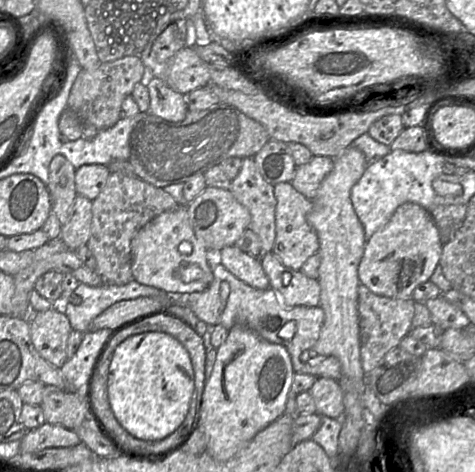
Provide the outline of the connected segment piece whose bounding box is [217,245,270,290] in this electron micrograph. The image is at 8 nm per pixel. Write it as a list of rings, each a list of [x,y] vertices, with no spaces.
[[[235,245],[221,249],[217,253],[217,261],[235,277],[254,288],[264,290],[270,287],[260,258],[243,252]]]

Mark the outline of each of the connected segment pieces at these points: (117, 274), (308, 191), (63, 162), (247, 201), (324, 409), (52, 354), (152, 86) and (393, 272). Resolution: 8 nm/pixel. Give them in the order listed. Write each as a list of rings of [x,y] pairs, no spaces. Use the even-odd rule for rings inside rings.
[[[110,172],[99,195],[92,200],[92,224],[87,246],[96,259],[95,271],[104,283],[125,285],[131,282],[131,241],[136,233],[159,214],[177,208],[179,203],[163,188],[138,177]]]
[[[312,156],[312,159],[295,171],[293,187],[309,200],[316,197],[324,178],[334,167],[334,158],[328,156]]]
[[[55,155],[49,165],[47,188],[51,199],[51,212],[56,215],[61,227],[68,220],[77,196],[75,171],[74,166],[63,155]]]
[[[253,157],[243,158],[238,175],[231,181],[230,191],[248,209],[251,215],[249,229],[260,239],[262,253],[272,252],[276,236],[277,205],[274,185],[265,181]]]
[[[317,377],[309,392],[315,401],[317,414],[321,417],[342,419],[344,398],[338,381],[326,377]]]
[[[62,307],[34,313],[29,321],[31,341],[49,363],[61,368],[68,360],[67,340],[72,331]]]
[[[148,76],[150,106],[146,113],[170,122],[182,121],[188,112],[186,96],[174,91],[165,81]]]
[[[405,202],[396,209],[389,222],[366,242],[358,266],[360,283],[377,295],[411,298],[419,284],[430,280],[439,264],[442,248],[443,240],[430,212],[417,203]]]

